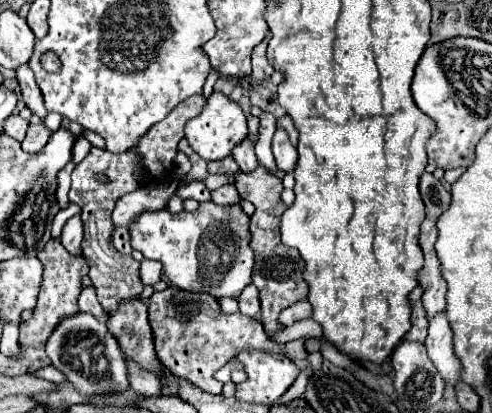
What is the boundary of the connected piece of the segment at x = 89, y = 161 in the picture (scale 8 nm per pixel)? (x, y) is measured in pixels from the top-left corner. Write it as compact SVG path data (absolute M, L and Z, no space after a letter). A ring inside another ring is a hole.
M193 95L185 101L181 101L163 121L155 123L131 149L123 153L111 153L101 147L91 147L91 153L75 165L71 173L71 191L69 191L69 201L77 203L83 207L83 225L85 225L85 237L81 251L91 267L89 277L97 289L97 299L105 309L105 319L113 315L119 307L119 301L127 299L141 299L141 293L145 289L141 277L139 277L139 261L131 259L129 255L123 255L115 249L113 245L113 221L111 221L111 211L115 209L115 203L119 197L123 197L129 191L135 191L141 187L137 181L135 173L145 171L149 179L161 181L169 171L175 171L175 155L177 155L177 145L183 139L183 127L189 117L197 117L203 111L205 99L203 95ZM99 175L105 175L107 181L101 181Z

